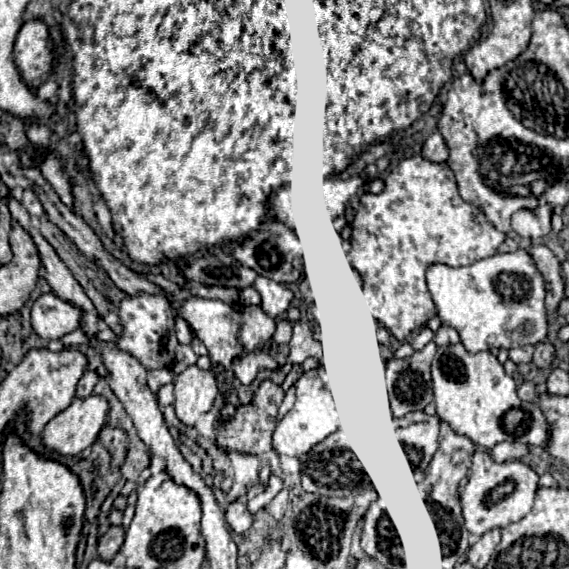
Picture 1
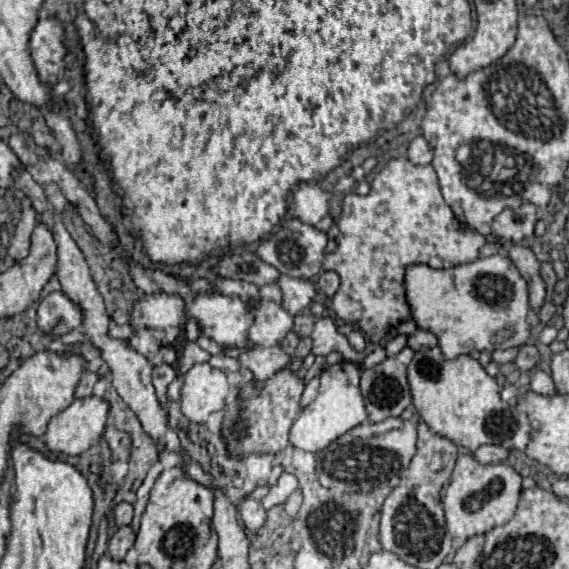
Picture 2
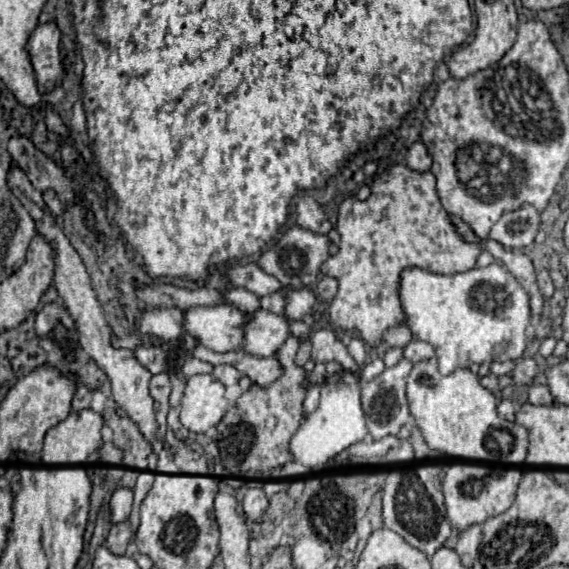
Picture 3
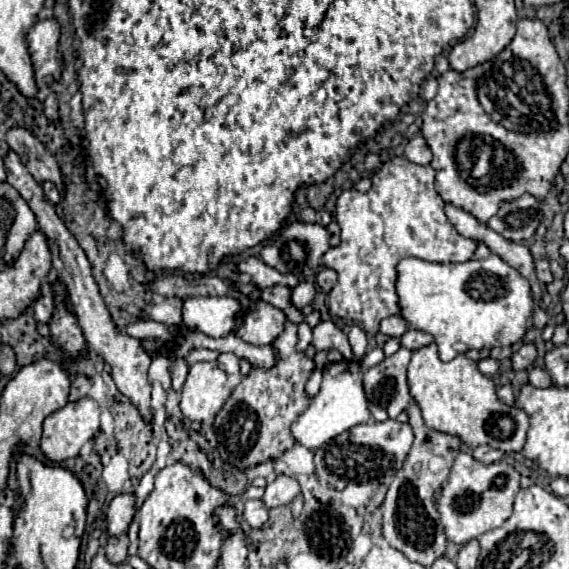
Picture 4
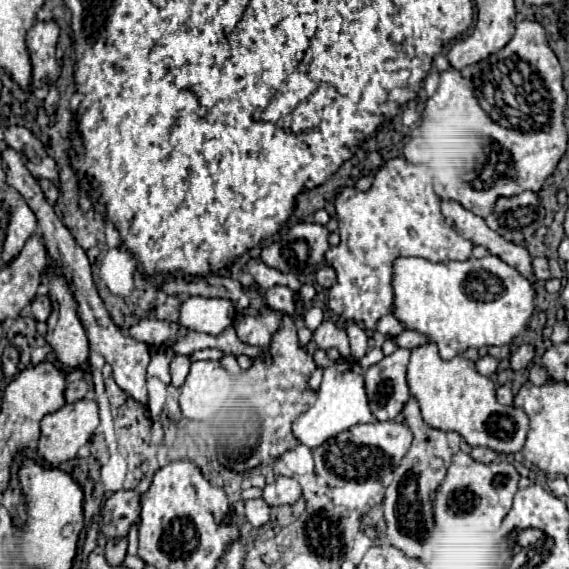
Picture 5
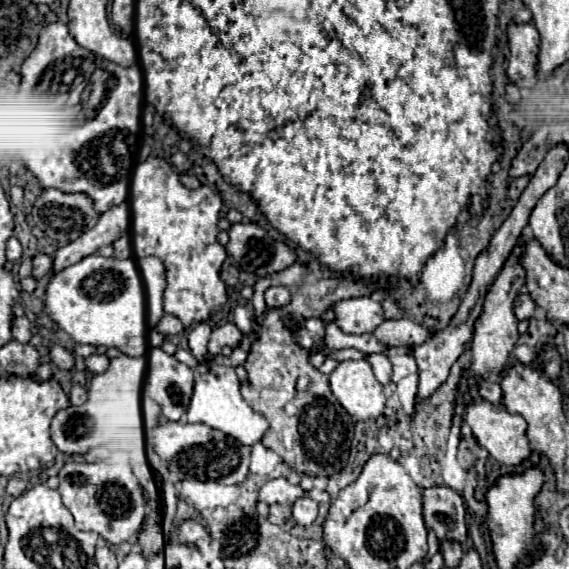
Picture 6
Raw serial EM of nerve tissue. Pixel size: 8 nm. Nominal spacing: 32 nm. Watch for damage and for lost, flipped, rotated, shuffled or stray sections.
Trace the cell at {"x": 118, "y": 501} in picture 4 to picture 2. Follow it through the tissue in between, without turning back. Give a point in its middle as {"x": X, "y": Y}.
{"x": 124, "y": 512}

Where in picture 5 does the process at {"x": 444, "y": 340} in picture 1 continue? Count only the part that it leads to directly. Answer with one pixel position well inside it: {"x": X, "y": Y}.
{"x": 410, "y": 339}

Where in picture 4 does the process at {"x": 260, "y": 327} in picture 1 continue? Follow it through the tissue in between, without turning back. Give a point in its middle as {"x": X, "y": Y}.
{"x": 261, "y": 327}

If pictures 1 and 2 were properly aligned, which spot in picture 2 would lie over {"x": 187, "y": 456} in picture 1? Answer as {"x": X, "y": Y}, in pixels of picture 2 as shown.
{"x": 197, "y": 454}

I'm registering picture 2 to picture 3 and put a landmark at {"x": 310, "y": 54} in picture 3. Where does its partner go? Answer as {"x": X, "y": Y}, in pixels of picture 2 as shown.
{"x": 310, "y": 48}

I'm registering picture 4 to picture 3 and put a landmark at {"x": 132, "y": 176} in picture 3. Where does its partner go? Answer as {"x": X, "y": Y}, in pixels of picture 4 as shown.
{"x": 132, "y": 169}

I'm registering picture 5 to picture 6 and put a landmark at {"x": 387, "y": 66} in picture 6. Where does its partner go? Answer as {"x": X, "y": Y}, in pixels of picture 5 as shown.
{"x": 173, "y": 66}

